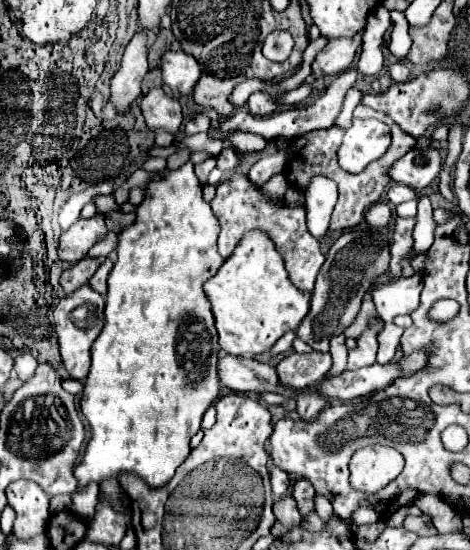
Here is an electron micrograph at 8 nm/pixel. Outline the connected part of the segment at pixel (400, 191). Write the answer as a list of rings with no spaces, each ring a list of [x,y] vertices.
[[[395,183],[395,185],[389,189],[387,197],[389,197],[389,201],[391,201],[393,205],[403,203],[403,201],[409,201],[409,199],[419,201],[419,193],[417,193],[415,189],[409,189],[407,185],[399,185],[399,183]]]

